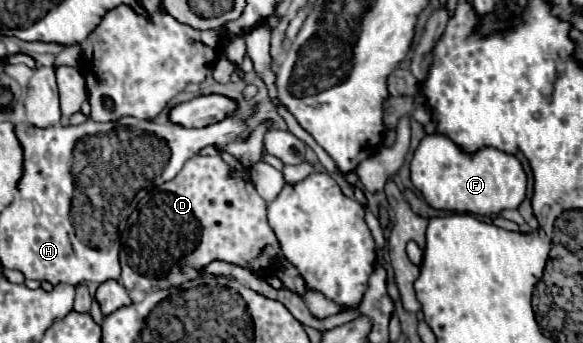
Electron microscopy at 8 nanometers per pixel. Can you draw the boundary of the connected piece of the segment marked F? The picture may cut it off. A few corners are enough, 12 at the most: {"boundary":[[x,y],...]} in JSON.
{"boundary":[[424,136],[410,176],[436,210],[518,208],[528,178],[496,148]]}

